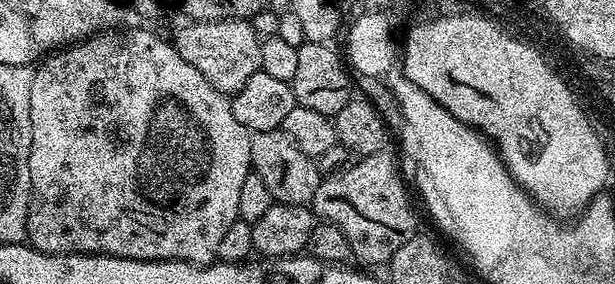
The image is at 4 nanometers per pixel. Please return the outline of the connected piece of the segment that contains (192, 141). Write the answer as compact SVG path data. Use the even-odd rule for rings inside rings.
M147 27L139 29L119 28L115 31L97 33L94 37L86 37L83 41L78 41L74 45L67 46L51 55L43 58L35 66L28 83L28 112L30 113L30 123L32 124L32 138L30 139L30 187L32 188L32 198L28 201L28 236L27 244L33 249L43 253L98 253L102 257L121 257L122 259L138 259L139 261L189 261L191 265L211 265L218 258L218 243L222 243L222 235L240 216L238 211L238 198L242 192L242 182L246 180L246 175L253 172L252 152L250 143L252 133L238 119L234 119L232 102L225 94L219 93L214 86L198 71L198 67L190 67L182 55L178 55L175 44L171 40L163 41L156 33L151 33Z

